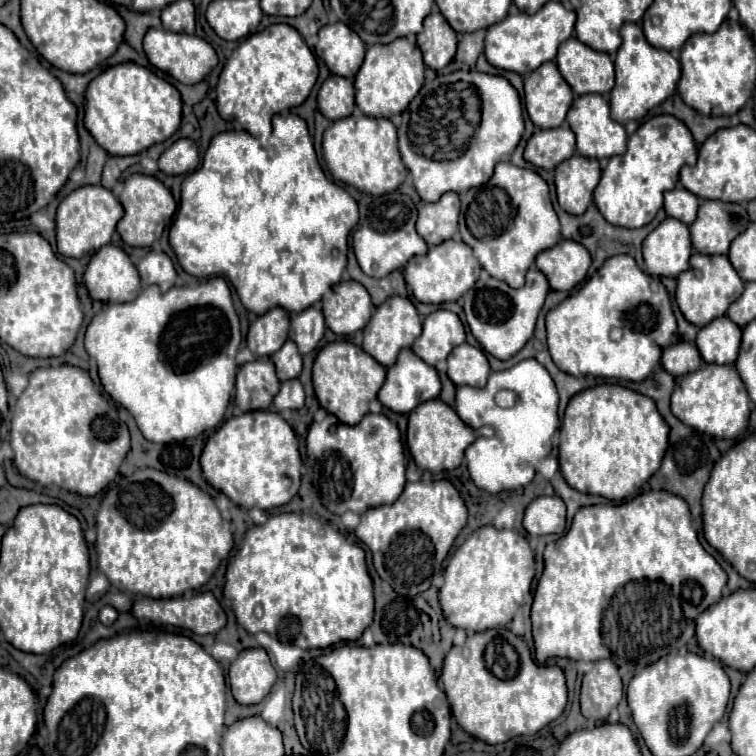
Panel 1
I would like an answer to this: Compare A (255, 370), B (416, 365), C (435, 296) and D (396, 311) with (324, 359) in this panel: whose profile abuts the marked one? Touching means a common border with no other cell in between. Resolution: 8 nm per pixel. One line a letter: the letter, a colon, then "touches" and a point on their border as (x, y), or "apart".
A: apart
B: touches (382, 384)
C: apart
D: touches (372, 357)

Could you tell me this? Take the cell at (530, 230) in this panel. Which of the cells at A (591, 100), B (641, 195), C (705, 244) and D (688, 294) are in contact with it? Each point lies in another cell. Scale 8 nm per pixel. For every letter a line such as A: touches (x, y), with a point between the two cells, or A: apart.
A: apart
B: apart
C: apart
D: apart

